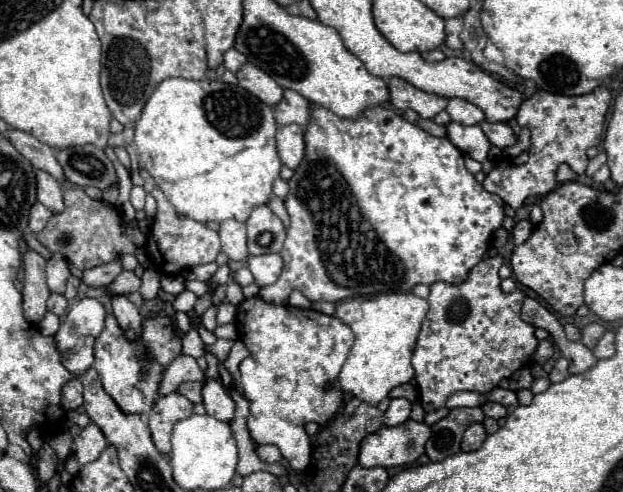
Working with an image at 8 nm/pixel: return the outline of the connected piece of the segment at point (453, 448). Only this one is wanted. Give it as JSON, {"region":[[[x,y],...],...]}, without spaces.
{"region":[[[451,409],[451,413],[431,427],[431,437],[427,443],[427,457],[431,461],[443,461],[455,455],[461,445],[461,435],[473,421],[483,421],[479,409]]]}

